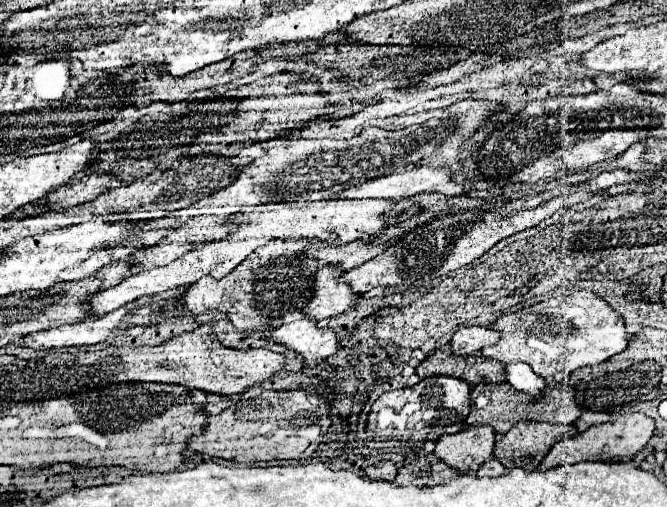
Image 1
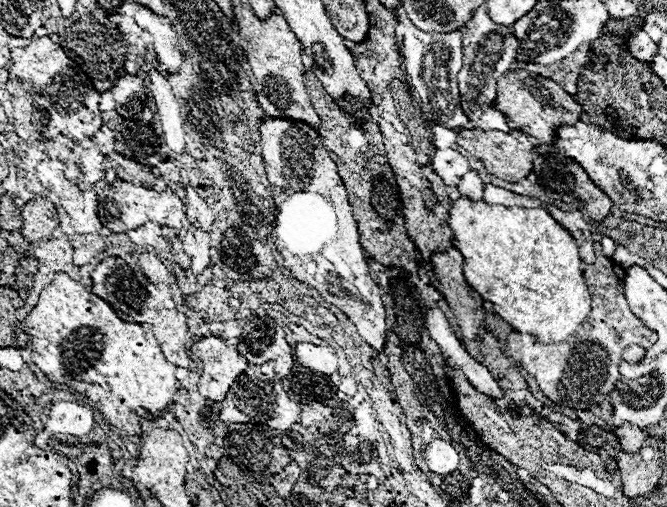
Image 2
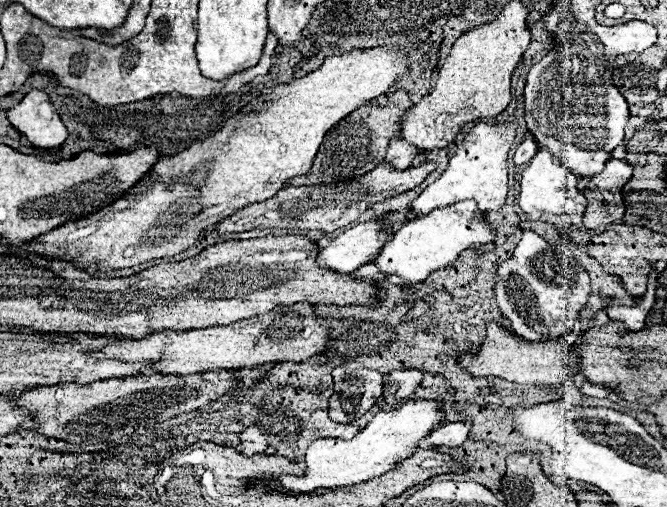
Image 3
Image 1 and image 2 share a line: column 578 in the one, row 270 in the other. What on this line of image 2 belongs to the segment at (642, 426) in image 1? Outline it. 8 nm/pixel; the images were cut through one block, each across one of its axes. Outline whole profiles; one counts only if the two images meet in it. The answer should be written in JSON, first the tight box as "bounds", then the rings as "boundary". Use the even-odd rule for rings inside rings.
{"bounds":[430,248,484,340],"boundary":[[[458,248],[438,252],[430,256],[436,278],[440,282],[440,292],[448,302],[462,334],[470,340],[478,336],[478,330],[484,322],[482,298],[476,290],[468,286],[462,274],[462,254]]]}

